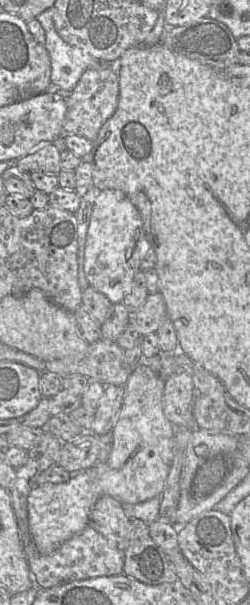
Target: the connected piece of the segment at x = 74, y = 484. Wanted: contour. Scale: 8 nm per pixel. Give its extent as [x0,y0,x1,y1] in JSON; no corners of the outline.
[27,361,175,554]

